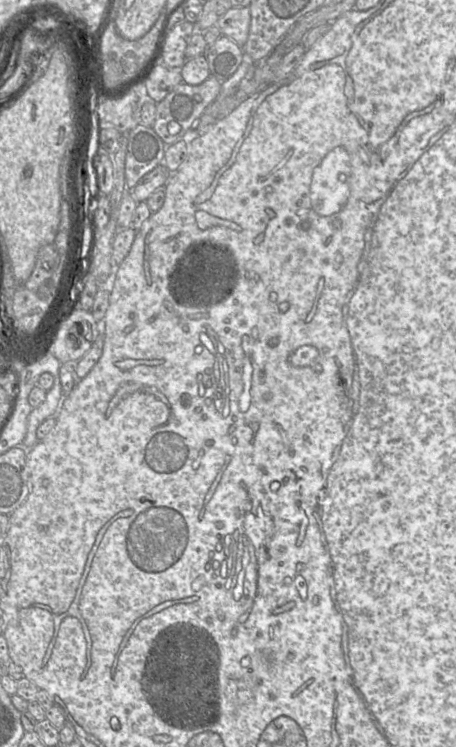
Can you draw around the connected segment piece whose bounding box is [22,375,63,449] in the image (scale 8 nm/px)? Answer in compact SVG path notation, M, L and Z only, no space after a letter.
M53 375L54 382L50 390L47 391L44 402L33 408L28 416L28 425L25 439L22 446L26 449L31 448L38 441L36 438L36 430L38 426L49 417L56 417L61 403L63 401L63 393L61 389L59 375Z

